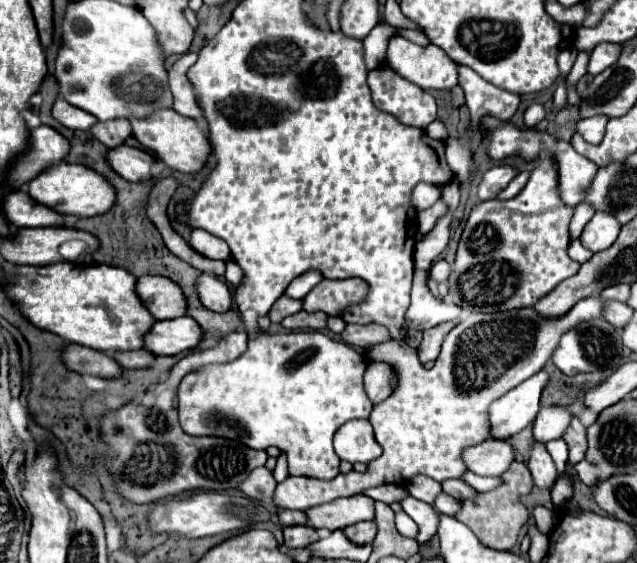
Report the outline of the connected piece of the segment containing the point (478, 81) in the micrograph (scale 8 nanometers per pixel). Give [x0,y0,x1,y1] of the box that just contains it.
[458,65,520,126]

